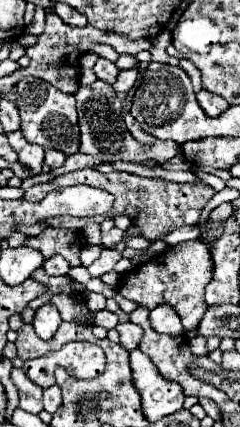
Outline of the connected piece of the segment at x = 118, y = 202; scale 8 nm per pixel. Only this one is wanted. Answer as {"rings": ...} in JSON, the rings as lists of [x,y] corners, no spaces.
{"rings":[[[85,168],[85,170],[77,170],[77,172],[69,172],[63,174],[59,178],[55,178],[53,182],[47,184],[39,184],[33,186],[25,192],[25,200],[27,202],[41,202],[49,190],[54,190],[57,186],[68,186],[68,184],[85,184],[85,186],[93,186],[93,188],[101,188],[109,194],[113,194],[115,202],[111,206],[111,210],[105,216],[95,216],[95,218],[71,218],[71,216],[61,216],[61,218],[47,218],[47,220],[39,220],[39,224],[45,224],[49,228],[81,228],[85,226],[89,220],[93,222],[103,222],[105,218],[115,218],[119,214],[127,214],[133,224],[143,232],[145,238],[149,240],[157,240],[159,234],[163,232],[171,232],[179,226],[195,226],[199,222],[201,210],[203,206],[213,198],[215,190],[211,186],[207,186],[205,182],[197,180],[195,184],[175,184],[175,182],[167,182],[167,180],[155,180],[155,178],[141,178],[135,174],[127,174],[127,172],[109,172],[109,174],[101,174],[93,168]]]}

